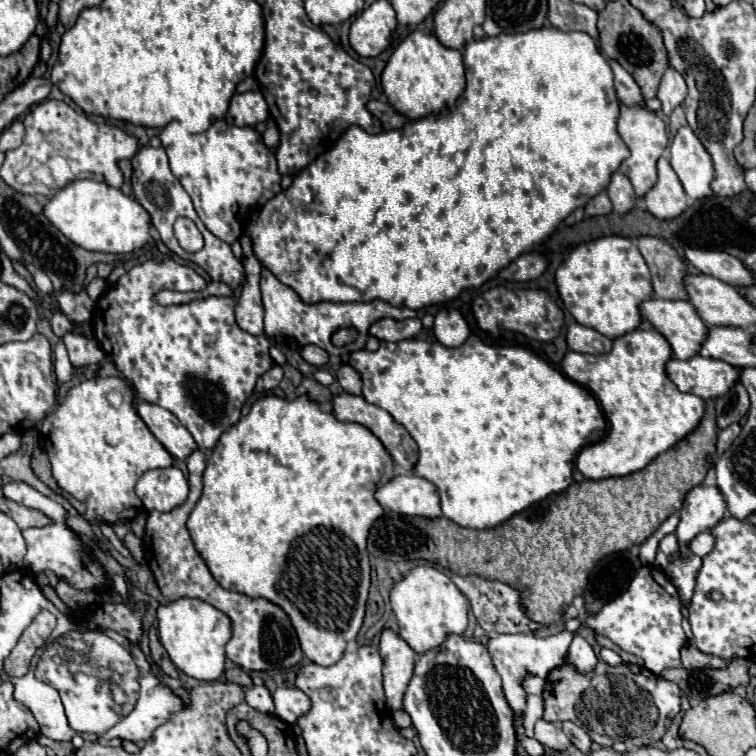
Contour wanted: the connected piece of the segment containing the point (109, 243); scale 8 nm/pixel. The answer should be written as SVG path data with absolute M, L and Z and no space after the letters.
M72 181L44 205L44 215L58 227L74 245L102 253L132 253L146 245L150 237L150 215L138 201L124 195L120 189L98 181Z

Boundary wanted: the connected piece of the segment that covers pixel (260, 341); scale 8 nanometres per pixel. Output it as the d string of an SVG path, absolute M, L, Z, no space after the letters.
M166 259L162 263L146 261L136 265L126 275L122 275L114 287L100 295L98 307L92 317L94 337L104 351L106 359L116 365L116 369L132 383L138 401L154 403L178 417L178 421L192 433L198 447L206 453L214 449L220 435L226 433L242 413L242 405L252 395L256 381L272 367L272 357L268 353L270 341L260 335L250 335L242 331L234 319L234 299L210 297L206 301L190 303L188 307L162 307L152 301L152 295L162 289L172 291L200 291L208 283L190 265Z

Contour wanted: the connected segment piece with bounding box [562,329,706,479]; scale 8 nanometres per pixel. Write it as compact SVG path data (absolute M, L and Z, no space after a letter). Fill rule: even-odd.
M638 329L618 337L608 355L566 353L562 361L564 373L598 399L608 419L606 437L598 443L586 445L576 457L576 467L584 477L608 479L640 471L700 425L706 403L698 395L678 391L668 379L666 363L670 359L672 347L656 329Z

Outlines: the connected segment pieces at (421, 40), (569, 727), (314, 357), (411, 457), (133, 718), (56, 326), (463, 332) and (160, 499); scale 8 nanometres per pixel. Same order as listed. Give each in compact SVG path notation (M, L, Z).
M412 31L394 49L380 79L390 107L412 121L452 107L466 87L462 53L442 47L434 35L420 31Z
M564 721L562 723L562 731L566 733L566 737L582 751L582 753L590 753L590 745L592 745L592 739L590 739L590 735L582 729L582 727L578 727L578 725L574 725L572 721Z
M304 345L300 349L300 355L302 355L302 359L306 363L310 363L314 367L322 367L328 361L328 353L322 347L318 347L318 345Z
M342 393L342 395L336 395L336 397L334 397L334 415L336 415L336 419L340 419L340 421L352 421L352 423L360 423L360 425L368 427L368 429L384 443L384 447L390 451L390 455L394 457L394 461L396 461L404 471L412 471L412 469L414 469L414 465L416 465L416 461L418 461L418 445L416 445L416 441L410 437L410 433L408 433L400 423L394 421L394 417L392 417L388 411L384 411L384 409L378 407L378 405L368 403L364 397L356 397L356 395Z
M130 643L128 647L130 647L130 653L132 653L138 669L140 669L140 697L134 705L134 711L128 717L124 717L120 723L116 723L116 727L112 727L104 737L106 739L116 739L118 737L118 739L128 739L132 743L138 743L138 741L148 741L156 727L166 723L174 713L182 711L182 699L178 695L174 695L166 685L156 683L156 677L150 671L150 663L148 663L148 659L144 657L144 653L140 651L138 645Z
M54 313L52 319L50 319L50 323L52 323L52 329L54 329L54 333L56 333L58 337L64 337L68 331L74 329L74 325L66 319L64 313Z
M444 307L434 319L434 335L444 347L460 347L470 335L470 327L458 309Z
M178 467L152 469L138 479L138 497L148 511L168 513L188 497L188 481Z

